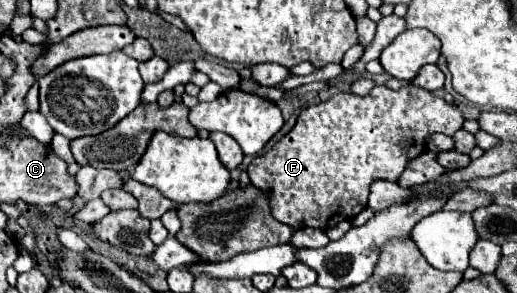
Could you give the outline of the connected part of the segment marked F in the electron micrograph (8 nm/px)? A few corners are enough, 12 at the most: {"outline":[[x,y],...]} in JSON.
{"outline":[[414,83],[304,109],[252,159],[276,221],[328,231],[464,117]]}

